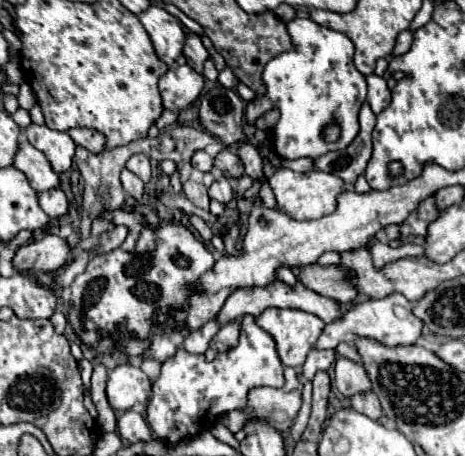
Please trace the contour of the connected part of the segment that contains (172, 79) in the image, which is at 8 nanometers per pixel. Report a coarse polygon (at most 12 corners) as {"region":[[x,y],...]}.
{"region":[[189,65],[159,79],[163,107],[187,109],[203,89],[203,75]]}

